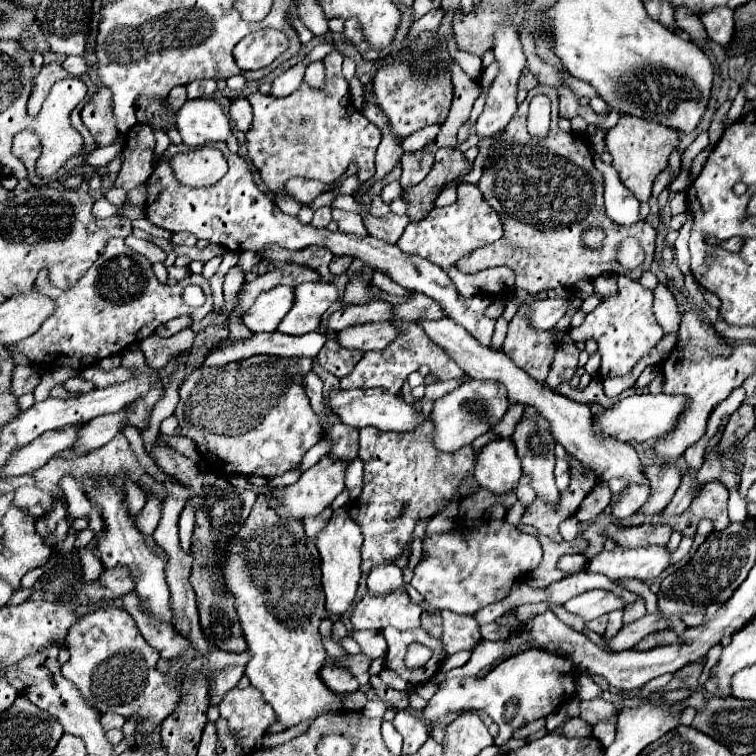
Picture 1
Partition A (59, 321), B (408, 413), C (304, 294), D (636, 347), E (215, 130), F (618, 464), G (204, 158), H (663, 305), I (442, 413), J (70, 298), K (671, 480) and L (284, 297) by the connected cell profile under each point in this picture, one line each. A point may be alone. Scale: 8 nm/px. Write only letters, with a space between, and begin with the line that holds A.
A J
B
C
D
E
F
G
H
I
K
L

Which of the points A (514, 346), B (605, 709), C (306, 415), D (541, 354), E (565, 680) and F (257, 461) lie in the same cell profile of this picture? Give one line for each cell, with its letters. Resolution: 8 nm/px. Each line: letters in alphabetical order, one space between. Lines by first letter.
A D
B
C F
E

